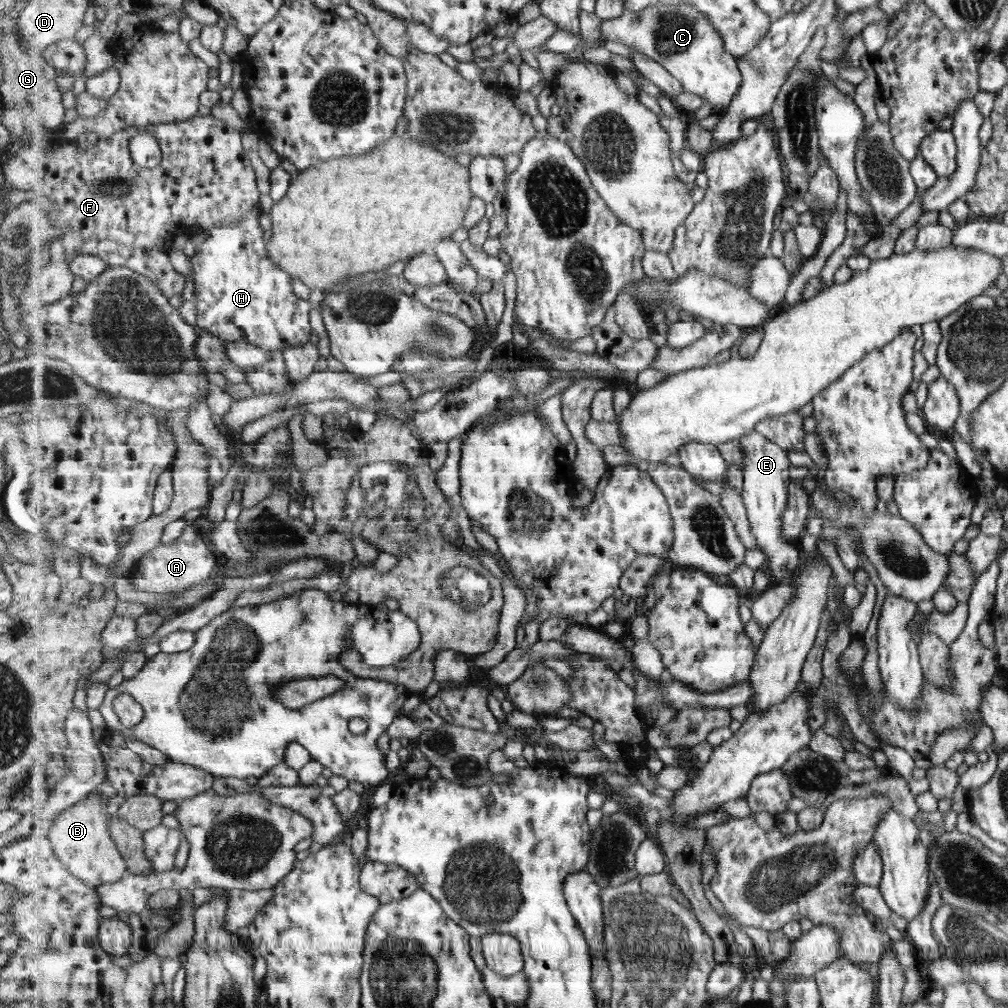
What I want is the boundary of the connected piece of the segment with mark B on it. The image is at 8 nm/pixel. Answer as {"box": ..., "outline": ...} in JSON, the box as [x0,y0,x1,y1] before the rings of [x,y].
{"box":[48,790,129,888],"outline":[[[94,790],[86,797],[80,798],[80,801],[74,805],[69,804],[68,808],[65,808],[56,817],[48,834],[56,855],[60,857],[69,872],[91,887],[99,888],[115,883],[129,873],[128,861],[121,854],[116,840],[112,837],[111,829],[109,829],[112,820],[112,806],[116,802]]]}

